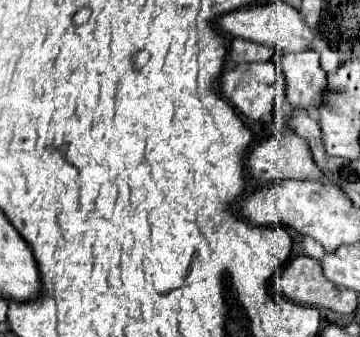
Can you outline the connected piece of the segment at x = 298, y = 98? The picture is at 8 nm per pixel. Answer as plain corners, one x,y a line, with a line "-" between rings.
284,54
274,56
280,72
286,78
286,102
292,108
318,108
322,104
324,92
328,88
326,74
320,68
320,54

